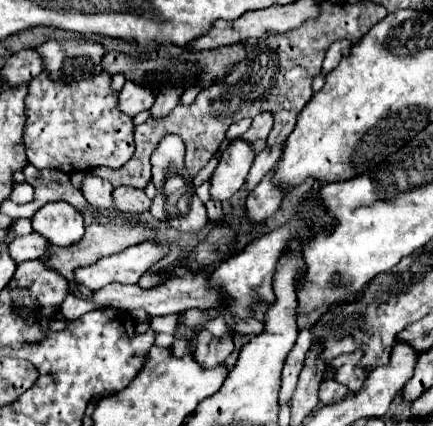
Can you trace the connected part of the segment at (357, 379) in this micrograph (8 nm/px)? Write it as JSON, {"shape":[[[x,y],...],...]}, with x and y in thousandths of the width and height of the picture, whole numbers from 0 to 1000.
{"shape":[[[818,824],[813,833],[799,833],[799,838],[785,833],[767,847],[771,852],[771,876],[776,876],[767,890],[804,904],[804,913],[813,923],[831,918],[836,913],[831,904],[841,904],[841,890],[845,890],[841,871],[831,862],[831,838],[836,838],[836,824]]]}

